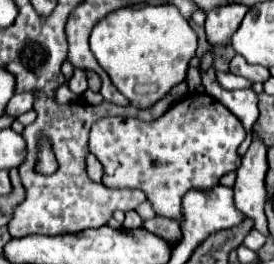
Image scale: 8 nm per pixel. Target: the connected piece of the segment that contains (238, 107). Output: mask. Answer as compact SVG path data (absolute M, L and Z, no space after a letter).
M214 69L202 73L202 77L204 77L204 83L206 83L208 95L212 95L222 105L226 105L242 121L242 125L246 127L246 131L248 131L247 138L238 148L238 154L242 157L252 141L250 127L258 119L258 95L252 89L238 89L238 91L226 91L226 89L222 89L216 83L216 79L214 79Z

